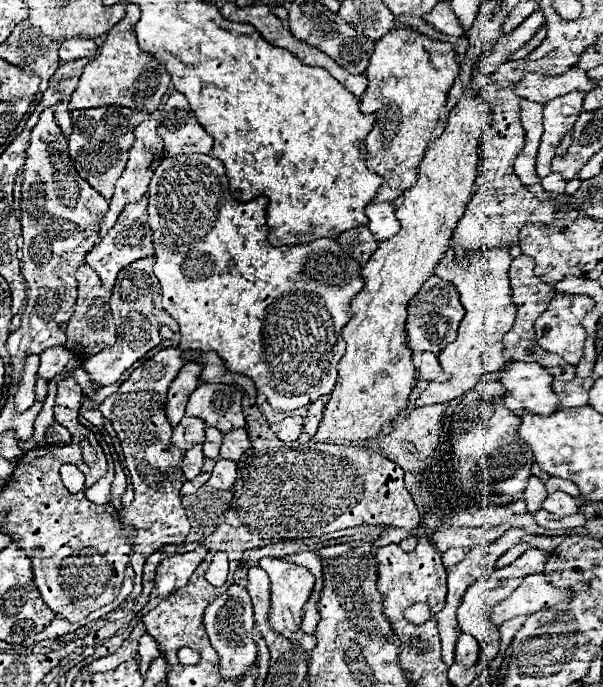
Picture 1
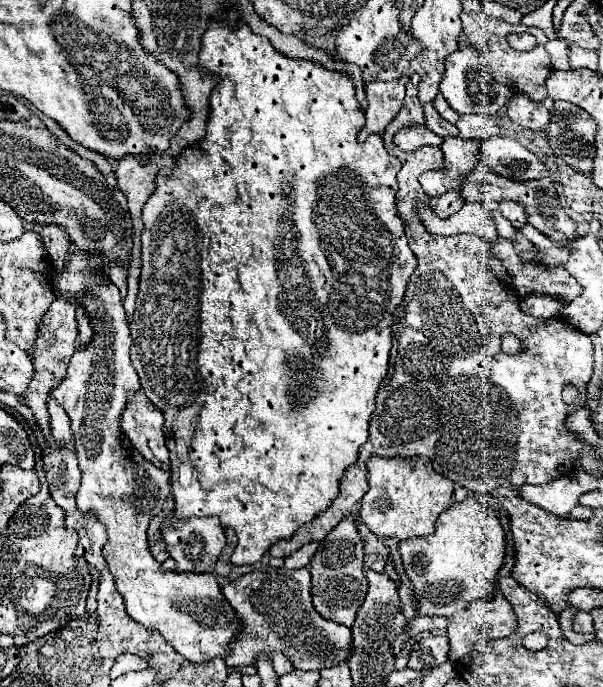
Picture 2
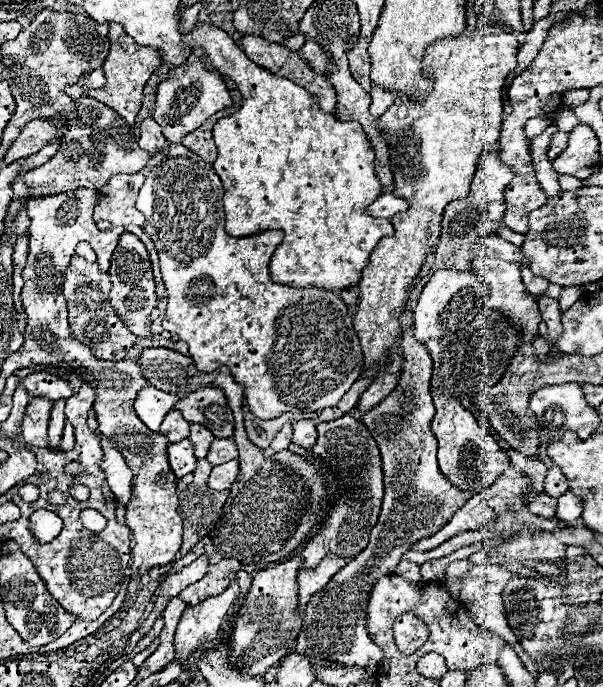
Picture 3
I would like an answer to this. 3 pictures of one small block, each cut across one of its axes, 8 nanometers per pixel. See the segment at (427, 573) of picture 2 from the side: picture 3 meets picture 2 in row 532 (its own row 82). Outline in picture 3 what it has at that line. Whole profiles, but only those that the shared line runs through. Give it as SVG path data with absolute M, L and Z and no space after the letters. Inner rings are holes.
M480 18L478 26L464 30L464 34L460 36L432 42L422 56L422 76L434 80L434 88L430 90L428 98L424 98L424 102L420 104L414 104L408 96L400 96L378 118L378 128L388 140L388 150L390 150L390 168L394 172L392 194L404 198L410 204L410 208L390 218L394 226L394 236L382 238L382 242L378 242L378 246L372 252L370 264L364 268L362 280L358 284L360 302L354 316L354 330L358 332L358 338L360 338L366 370L372 364L376 364L378 368L388 360L388 352L394 340L404 330L404 324L400 318L404 312L404 302L408 298L408 286L418 276L426 260L426 254L438 244L444 206L448 206L448 202L452 200L468 196L470 180L472 180L480 154L490 150L500 136L502 86L504 86L506 76L516 68L518 42L512 42L512 34L514 30L510 26L494 24L490 18Z

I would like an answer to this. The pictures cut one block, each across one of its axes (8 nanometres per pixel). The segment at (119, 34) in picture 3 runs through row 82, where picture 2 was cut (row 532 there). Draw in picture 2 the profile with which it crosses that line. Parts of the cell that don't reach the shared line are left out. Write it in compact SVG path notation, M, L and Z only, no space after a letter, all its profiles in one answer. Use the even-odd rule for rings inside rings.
M70 246L70 262L60 272L60 278L56 282L56 292L68 300L72 300L72 294L80 298L80 290L84 290L84 306L92 310L92 326L96 326L96 338L92 340L92 346L76 348L76 354L70 358L68 364L68 378L50 394L66 410L74 434L74 450L82 472L82 484L76 494L76 506L82 514L92 512L106 528L108 542L102 550L102 556L116 580L116 590L124 596L130 618L144 624L146 628L158 630L176 648L178 654L182 654L192 662L208 662L212 658L224 658L224 654L228 654L228 642L232 642L240 632L240 620L236 618L236 614L232 614L232 608L222 596L214 574L162 572L160 564L148 552L146 528L150 520L164 508L164 502L170 492L170 474L158 470L156 466L140 458L140 454L132 450L128 438L124 438L124 434L120 432L120 414L126 408L128 394L136 394L140 390L140 382L130 362L132 336L126 312L122 308L120 292L118 288L114 288L112 282L104 282L104 278L100 278L100 270L96 270L98 260L100 260L98 254L84 254L76 250L76 246Z

